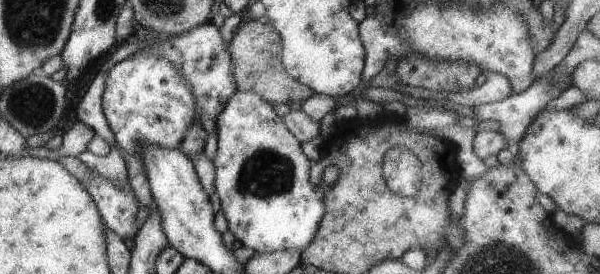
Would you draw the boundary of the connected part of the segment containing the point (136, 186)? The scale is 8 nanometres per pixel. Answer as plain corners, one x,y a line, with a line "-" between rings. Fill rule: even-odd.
135,52
110,68
100,105
114,140
123,149
128,186
139,207
151,208
154,200
142,172
138,152
145,143
166,149
177,148
177,143
181,142
182,134
185,134
194,117
194,98
186,80
164,58

